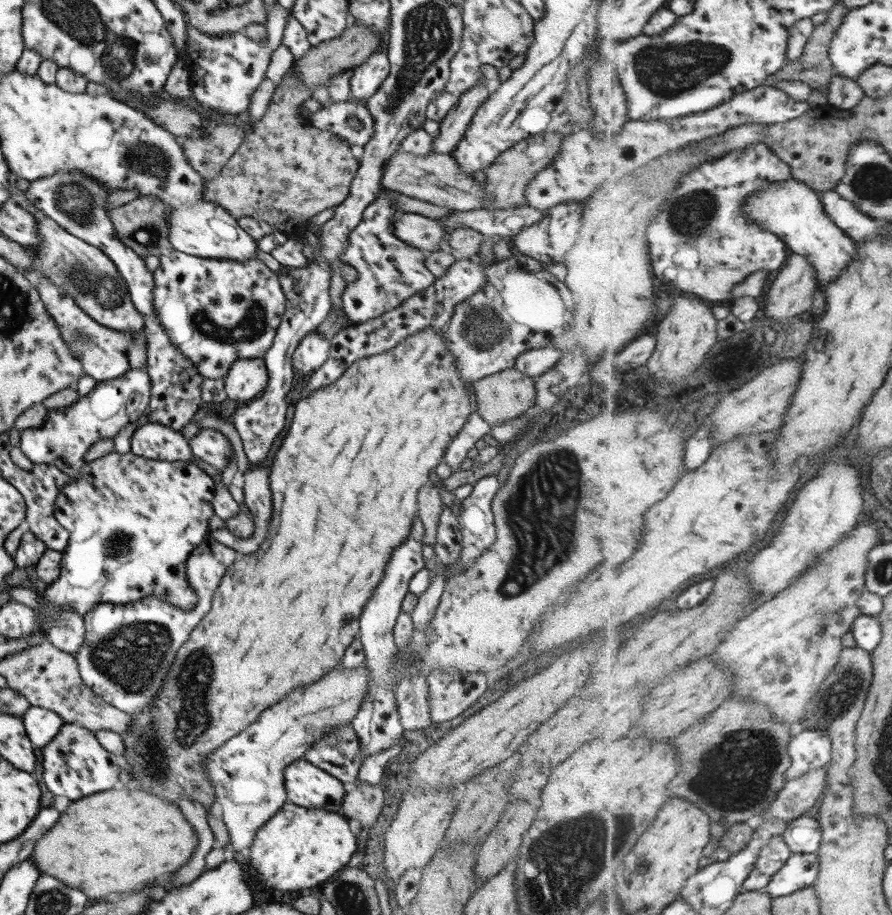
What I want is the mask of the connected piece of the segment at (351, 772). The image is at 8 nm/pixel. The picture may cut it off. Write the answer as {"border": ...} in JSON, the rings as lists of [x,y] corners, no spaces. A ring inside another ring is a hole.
{"border":[[[346,722],[314,742],[303,759],[342,783],[356,782],[358,768],[365,758],[358,742],[350,723]]]}

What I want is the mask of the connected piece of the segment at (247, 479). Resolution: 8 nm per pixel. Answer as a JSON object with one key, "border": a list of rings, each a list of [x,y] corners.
{"border":[[[268,467],[249,469],[243,475],[242,507],[253,521],[253,532],[247,538],[235,538],[227,528],[216,528],[209,532],[215,541],[232,548],[238,555],[251,554],[265,540],[272,506],[268,486]]]}

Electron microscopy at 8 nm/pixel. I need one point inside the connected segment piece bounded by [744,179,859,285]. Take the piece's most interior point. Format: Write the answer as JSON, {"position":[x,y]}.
{"position":[792,209]}

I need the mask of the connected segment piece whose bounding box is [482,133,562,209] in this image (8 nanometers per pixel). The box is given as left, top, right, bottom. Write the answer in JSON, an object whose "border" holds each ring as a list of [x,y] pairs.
{"border":[[[541,133],[520,140],[501,152],[495,161],[482,171],[485,175],[484,191],[488,208],[507,209],[523,206],[524,188],[531,182],[536,172],[546,169],[559,152],[562,136],[559,133]]]}

